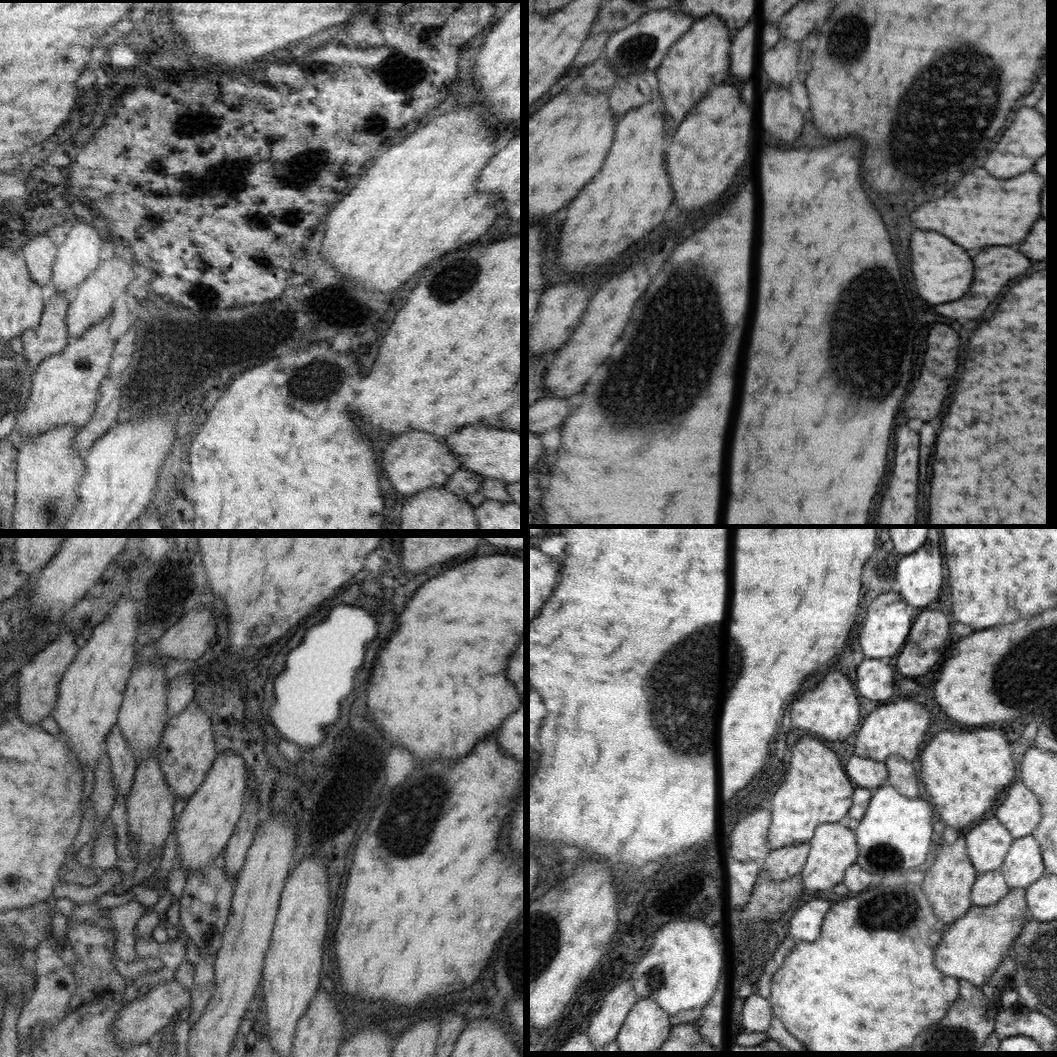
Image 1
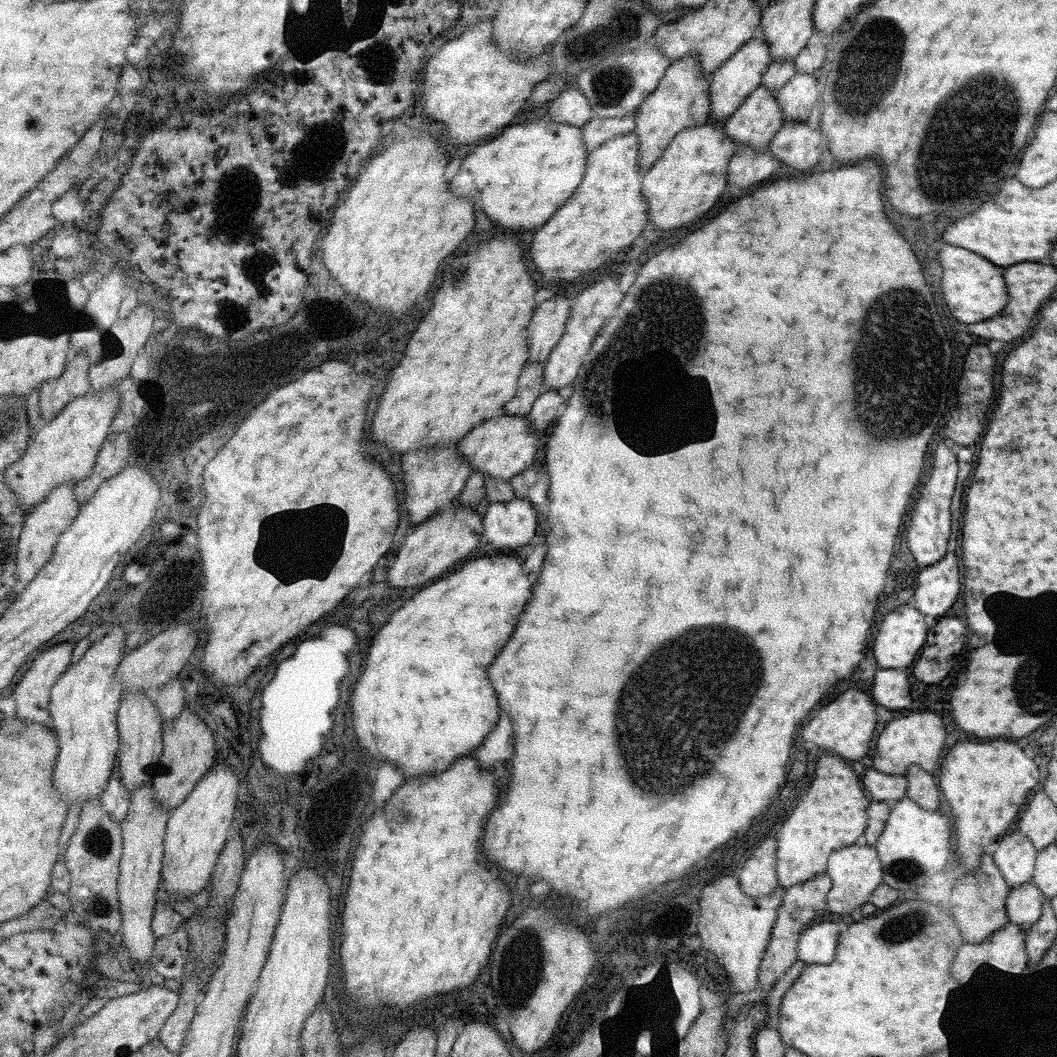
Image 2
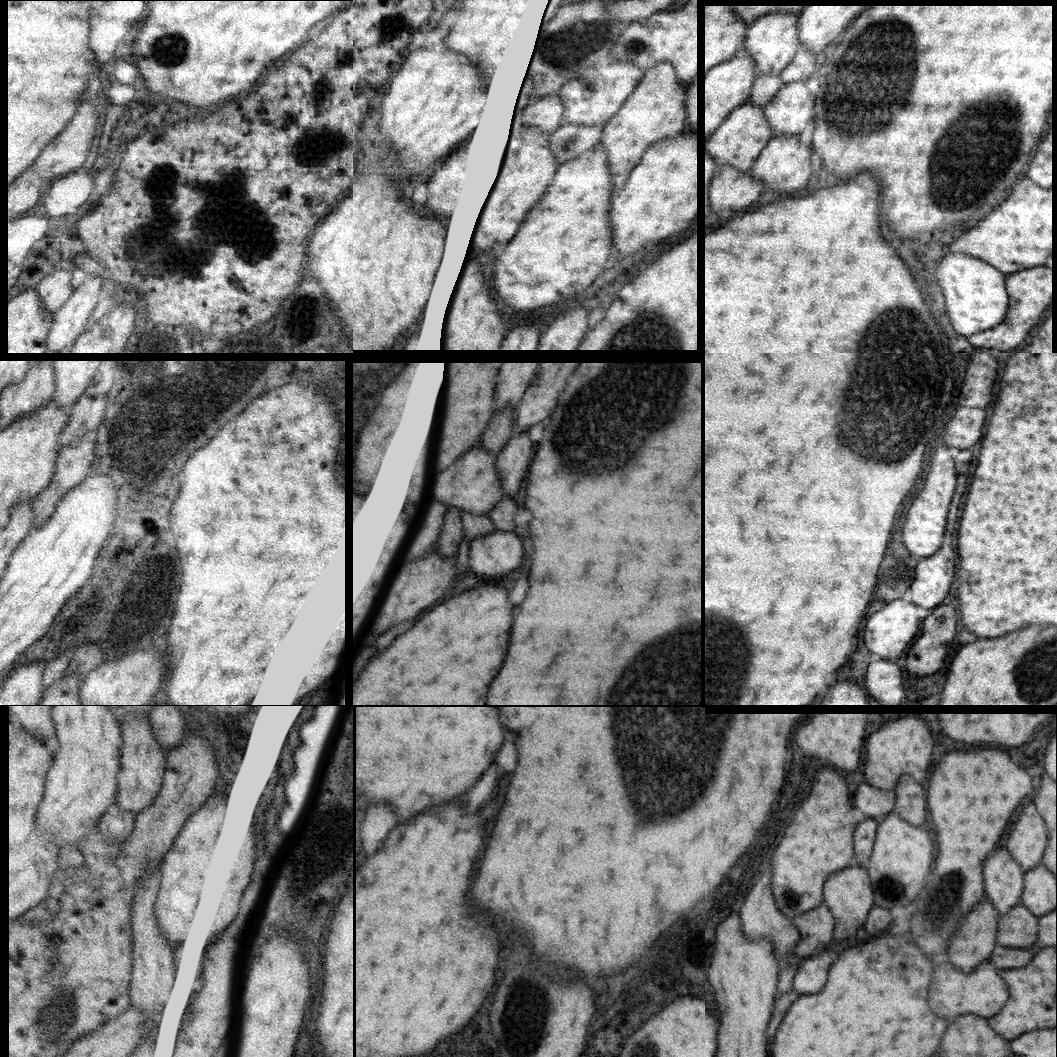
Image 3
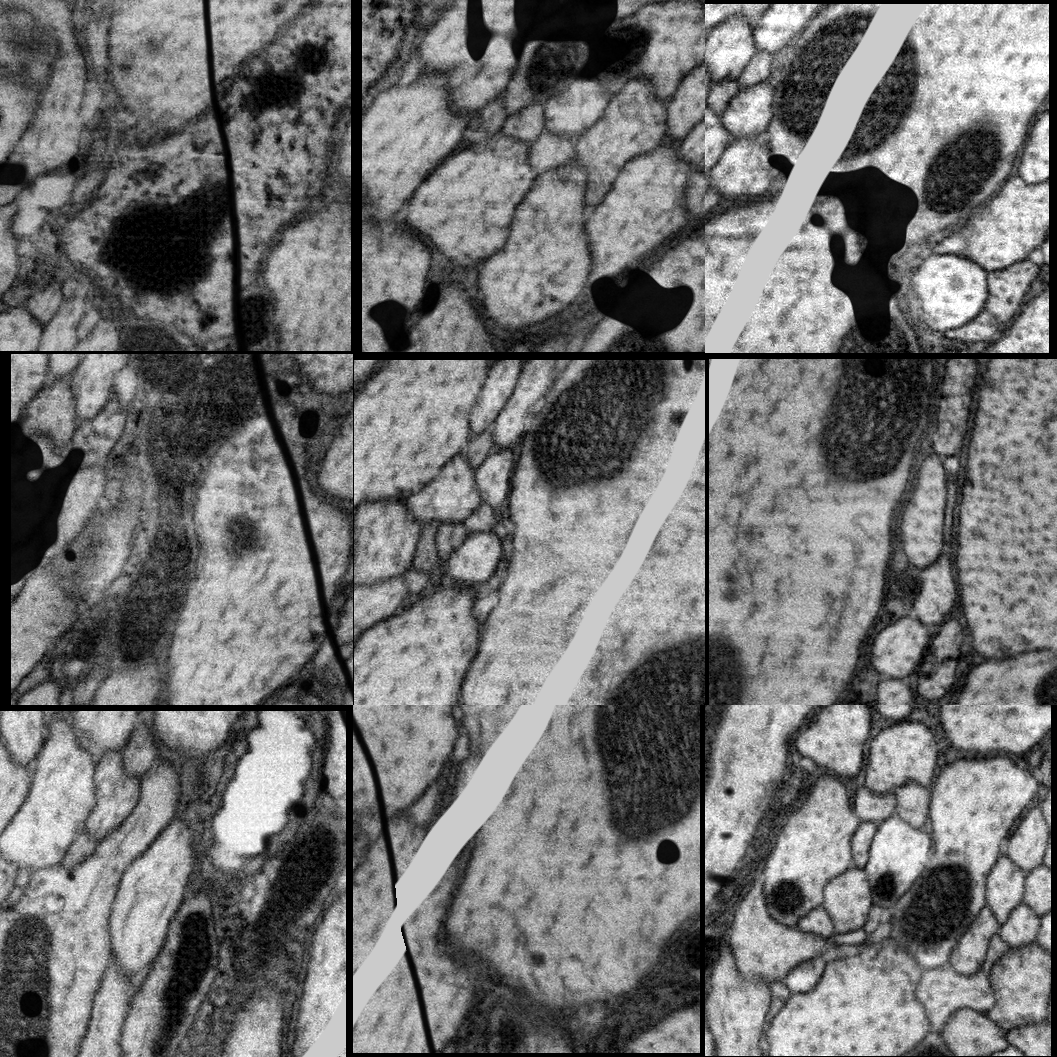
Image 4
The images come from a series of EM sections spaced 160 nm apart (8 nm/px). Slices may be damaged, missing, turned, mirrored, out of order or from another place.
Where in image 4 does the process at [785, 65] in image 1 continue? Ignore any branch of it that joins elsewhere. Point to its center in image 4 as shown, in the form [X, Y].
[750, 111]

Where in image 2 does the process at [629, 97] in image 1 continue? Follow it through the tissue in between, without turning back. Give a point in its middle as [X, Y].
[598, 130]

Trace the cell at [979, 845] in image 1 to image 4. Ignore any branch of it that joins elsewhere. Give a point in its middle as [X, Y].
[1004, 892]

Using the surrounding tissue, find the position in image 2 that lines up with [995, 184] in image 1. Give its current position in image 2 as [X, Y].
[1033, 192]

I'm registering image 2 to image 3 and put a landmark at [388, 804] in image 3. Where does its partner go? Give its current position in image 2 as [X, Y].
[383, 787]

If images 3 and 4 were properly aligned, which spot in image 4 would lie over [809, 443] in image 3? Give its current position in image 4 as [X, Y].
[808, 449]

